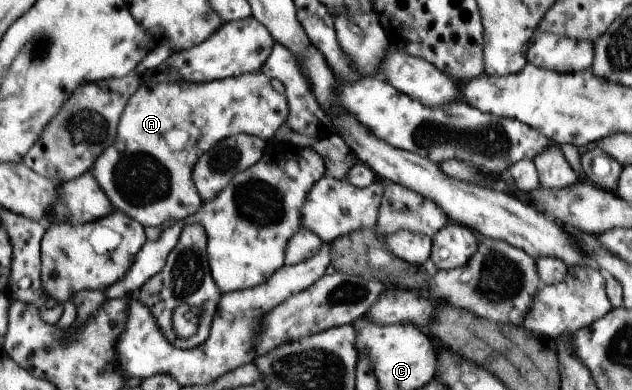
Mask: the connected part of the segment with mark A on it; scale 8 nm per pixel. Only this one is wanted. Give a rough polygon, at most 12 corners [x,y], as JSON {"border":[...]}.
{"border":[[260,70],[141,84],[89,172],[141,227],[202,204],[193,164],[288,107]]}

